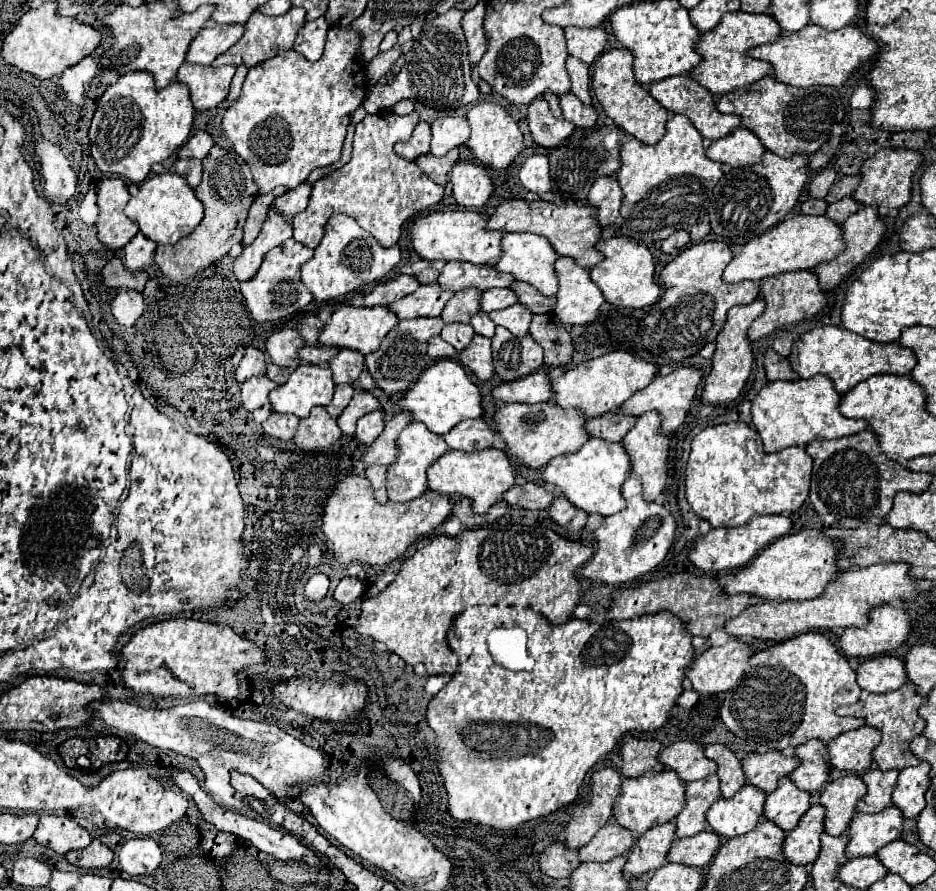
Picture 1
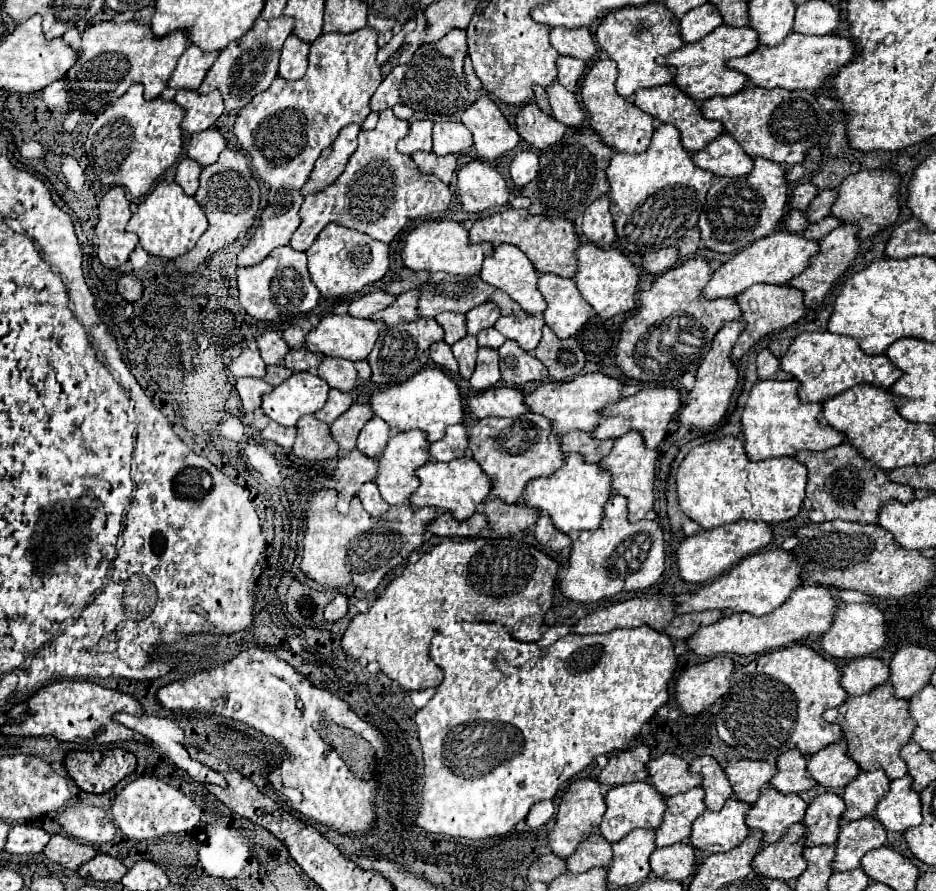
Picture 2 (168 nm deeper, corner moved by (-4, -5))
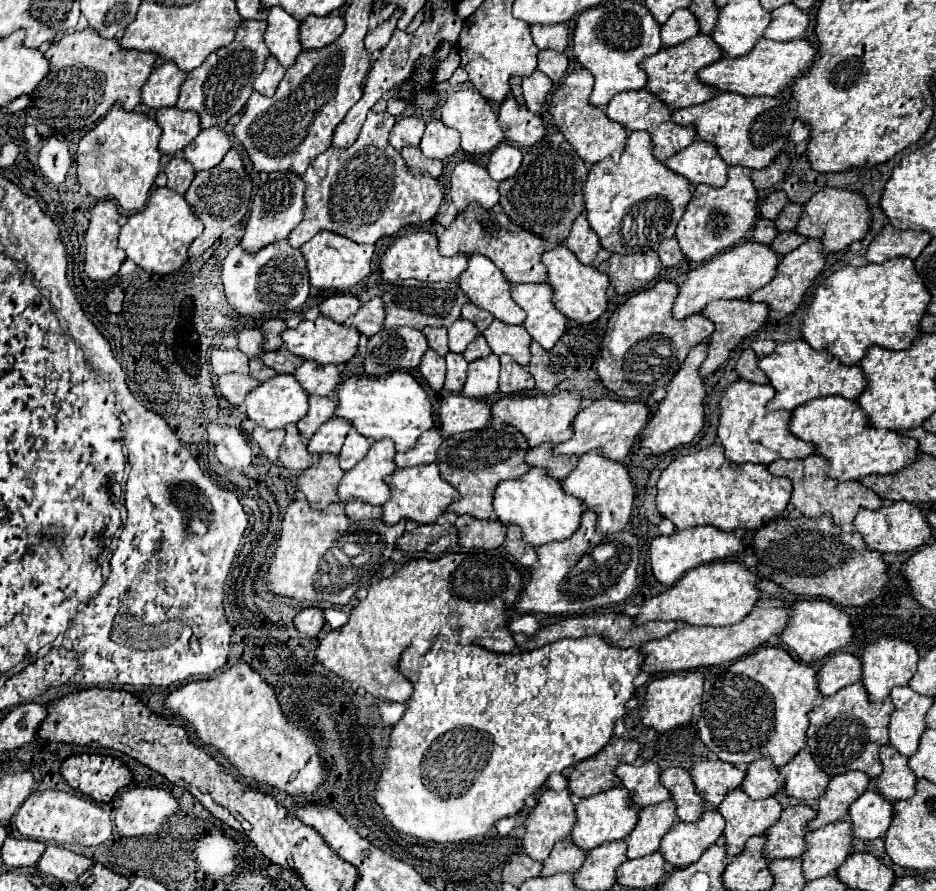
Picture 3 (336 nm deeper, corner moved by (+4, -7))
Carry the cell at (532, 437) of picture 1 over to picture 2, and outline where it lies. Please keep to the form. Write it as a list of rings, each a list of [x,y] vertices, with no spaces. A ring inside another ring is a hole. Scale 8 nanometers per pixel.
[[[532,411],[512,419],[480,419],[470,429],[470,451],[480,467],[494,479],[492,495],[504,499],[506,503],[516,503],[524,495],[524,487],[528,485],[528,481],[560,469],[566,457],[560,447],[560,437],[552,429],[552,421]]]

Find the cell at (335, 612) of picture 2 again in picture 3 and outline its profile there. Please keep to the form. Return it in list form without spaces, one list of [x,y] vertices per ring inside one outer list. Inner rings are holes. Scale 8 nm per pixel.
[[[318,607],[302,609],[294,617],[294,629],[310,639],[314,639],[322,631],[322,627],[324,627],[324,617],[322,617],[322,609],[318,609]]]

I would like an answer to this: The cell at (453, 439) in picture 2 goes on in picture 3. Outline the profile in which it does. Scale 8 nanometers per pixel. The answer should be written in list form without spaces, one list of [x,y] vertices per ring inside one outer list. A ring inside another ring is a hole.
[[[430,429],[420,435],[416,445],[404,453],[398,453],[394,457],[396,467],[414,467],[414,465],[428,465],[436,461],[436,449],[442,445],[442,437],[438,435],[438,429]]]

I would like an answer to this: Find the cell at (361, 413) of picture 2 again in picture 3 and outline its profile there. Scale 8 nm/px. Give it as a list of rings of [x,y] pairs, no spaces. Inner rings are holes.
[[[336,417],[328,419],[316,433],[314,437],[308,441],[308,451],[310,453],[332,453],[338,455],[344,443],[346,433],[352,429],[352,425],[344,425],[342,421],[336,421]]]

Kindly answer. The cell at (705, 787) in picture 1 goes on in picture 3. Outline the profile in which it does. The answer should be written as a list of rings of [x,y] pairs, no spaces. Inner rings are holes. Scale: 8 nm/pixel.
[[[670,799],[642,807],[638,811],[636,827],[632,829],[628,839],[624,839],[626,857],[636,859],[656,853],[660,847],[660,837],[664,837],[664,833],[674,825],[674,821],[676,821],[676,811],[672,809]]]

